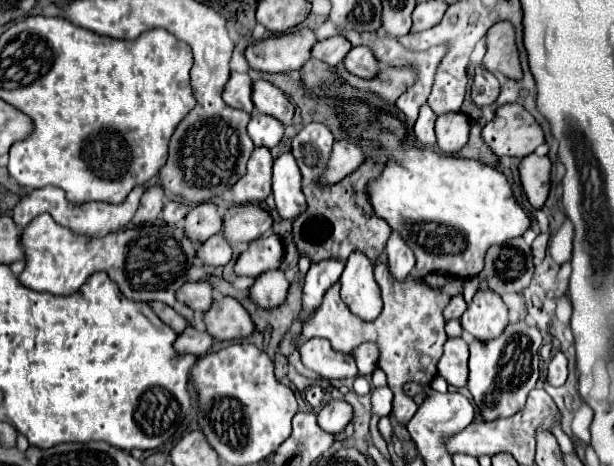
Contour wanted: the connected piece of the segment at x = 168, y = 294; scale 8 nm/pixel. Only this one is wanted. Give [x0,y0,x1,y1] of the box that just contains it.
[18,216,194,324]

